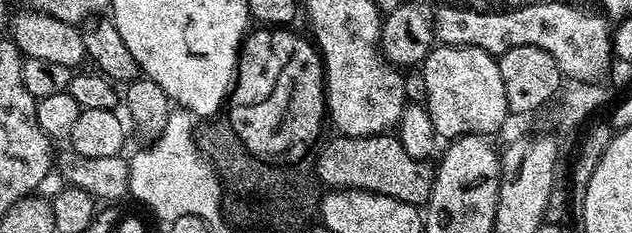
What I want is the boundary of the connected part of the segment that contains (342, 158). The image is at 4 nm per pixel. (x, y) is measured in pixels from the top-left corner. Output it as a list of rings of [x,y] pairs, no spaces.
[[[377,133],[374,137],[343,137],[334,136],[334,141],[329,141],[325,146],[320,146],[321,154],[315,164],[315,176],[322,186],[330,190],[358,189],[368,193],[387,195],[391,199],[399,199],[408,205],[424,206],[431,195],[434,170],[424,161],[416,161],[407,151],[403,151],[403,143],[395,135]]]

